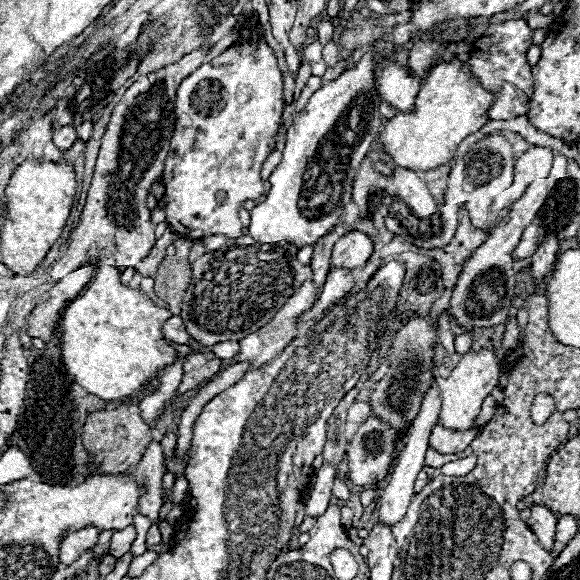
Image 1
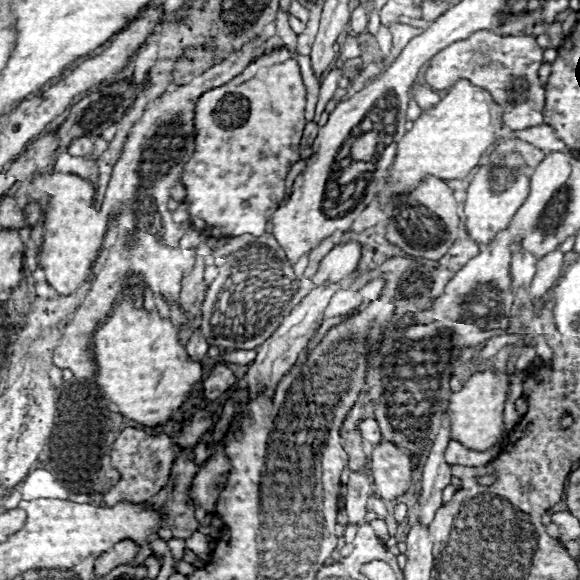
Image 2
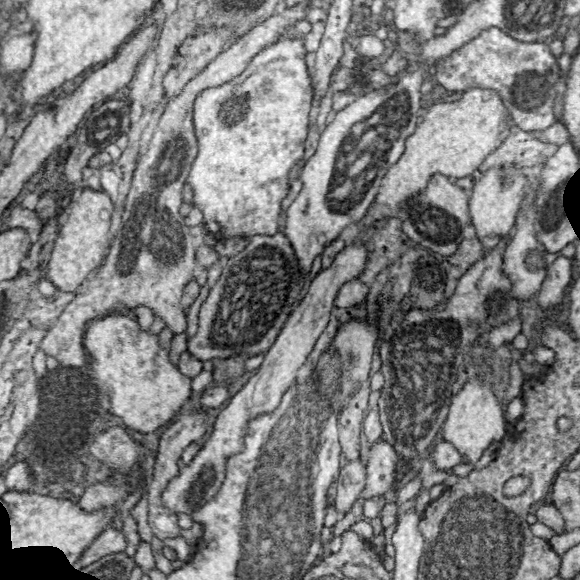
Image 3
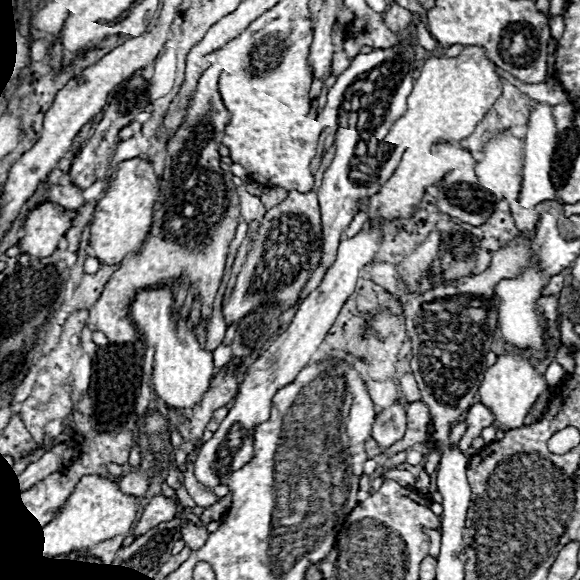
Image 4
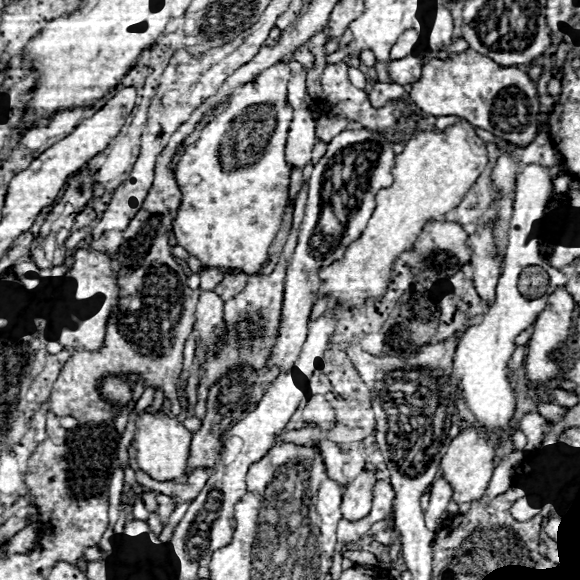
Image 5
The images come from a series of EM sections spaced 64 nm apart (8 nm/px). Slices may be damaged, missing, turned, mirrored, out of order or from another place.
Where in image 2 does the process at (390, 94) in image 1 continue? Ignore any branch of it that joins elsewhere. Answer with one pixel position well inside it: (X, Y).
(426, 97)

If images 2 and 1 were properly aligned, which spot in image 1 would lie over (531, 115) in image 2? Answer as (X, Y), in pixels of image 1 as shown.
(515, 104)

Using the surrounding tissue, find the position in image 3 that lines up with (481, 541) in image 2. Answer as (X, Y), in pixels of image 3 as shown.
(469, 539)

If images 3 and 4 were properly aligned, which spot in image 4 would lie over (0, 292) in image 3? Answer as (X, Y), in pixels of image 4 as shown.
(40, 269)

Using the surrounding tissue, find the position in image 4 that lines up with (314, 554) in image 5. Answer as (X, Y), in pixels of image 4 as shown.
(344, 473)

